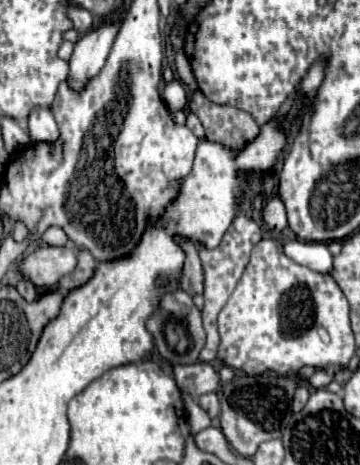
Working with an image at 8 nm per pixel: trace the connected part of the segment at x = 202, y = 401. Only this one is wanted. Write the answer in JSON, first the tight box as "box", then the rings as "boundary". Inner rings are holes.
{"box":[198,393,220,419],"boundary":[[[206,393],[206,395],[202,395],[202,397],[198,399],[198,405],[200,405],[212,419],[220,413],[220,403],[218,403],[216,393]]]}

